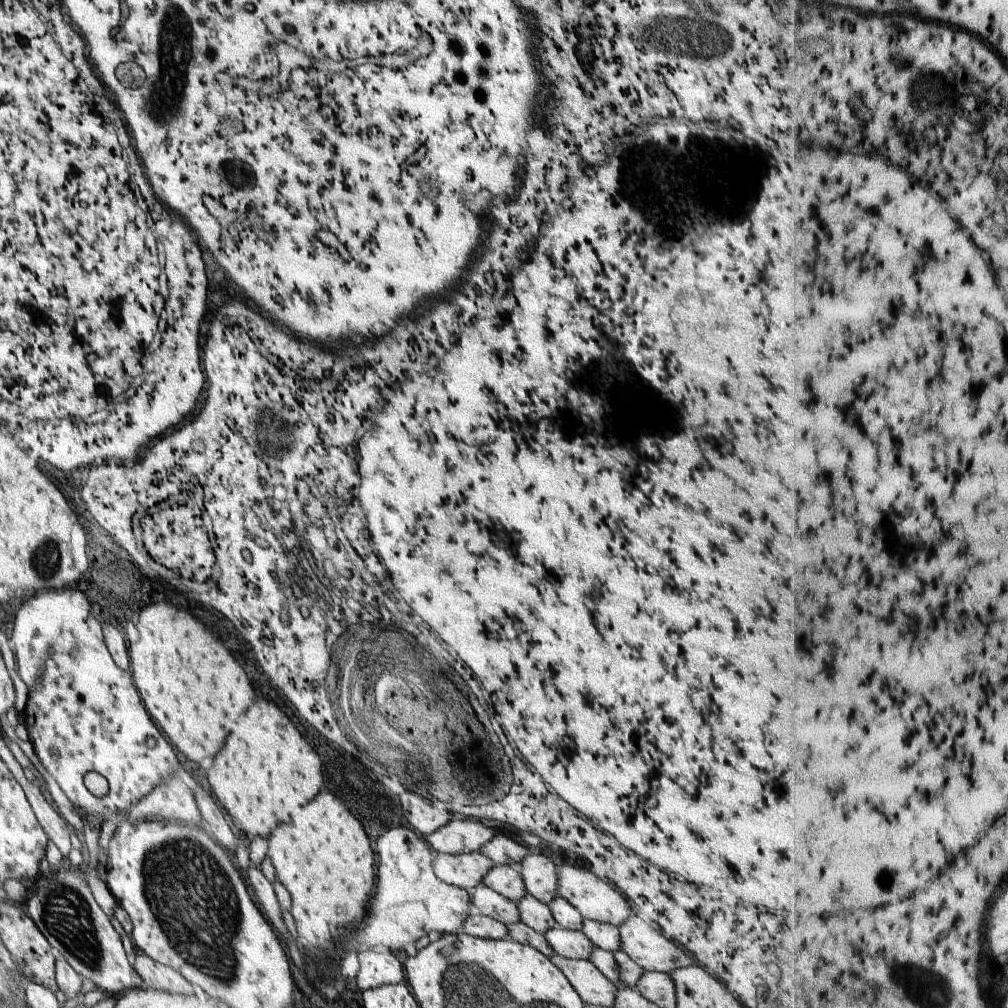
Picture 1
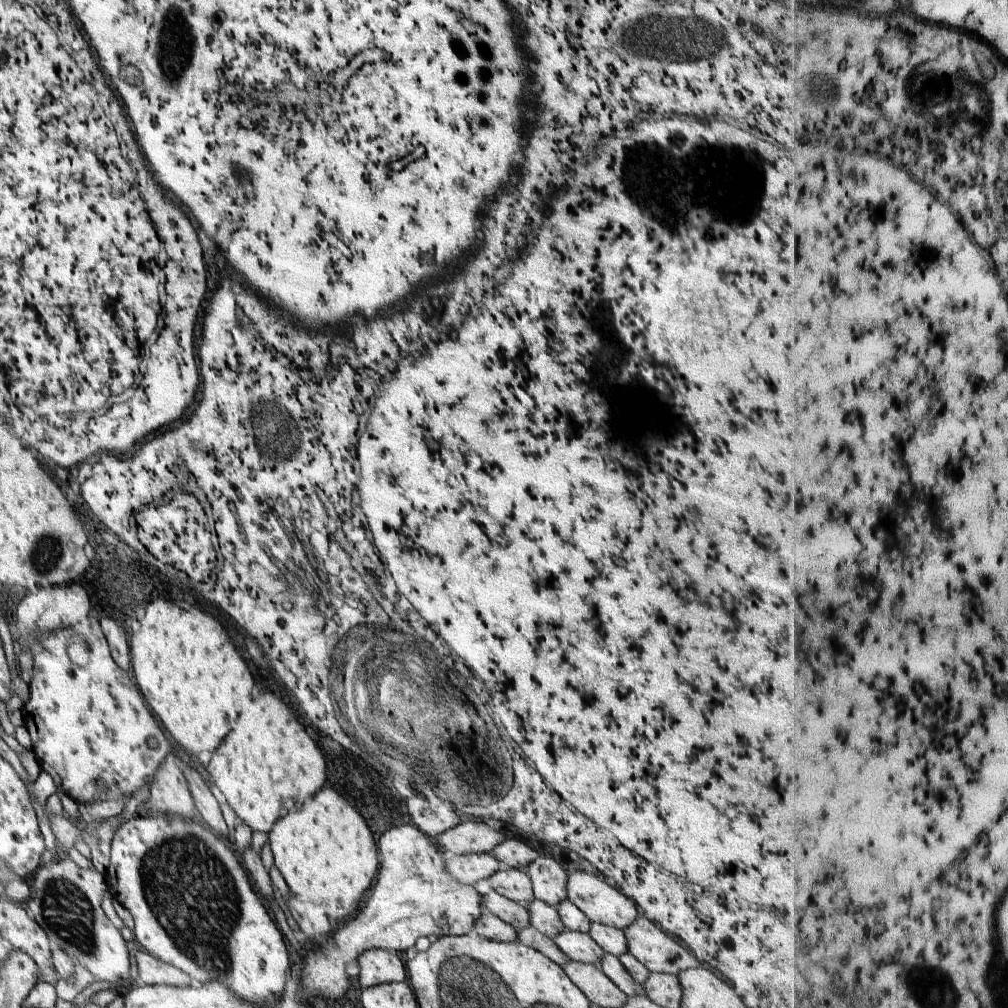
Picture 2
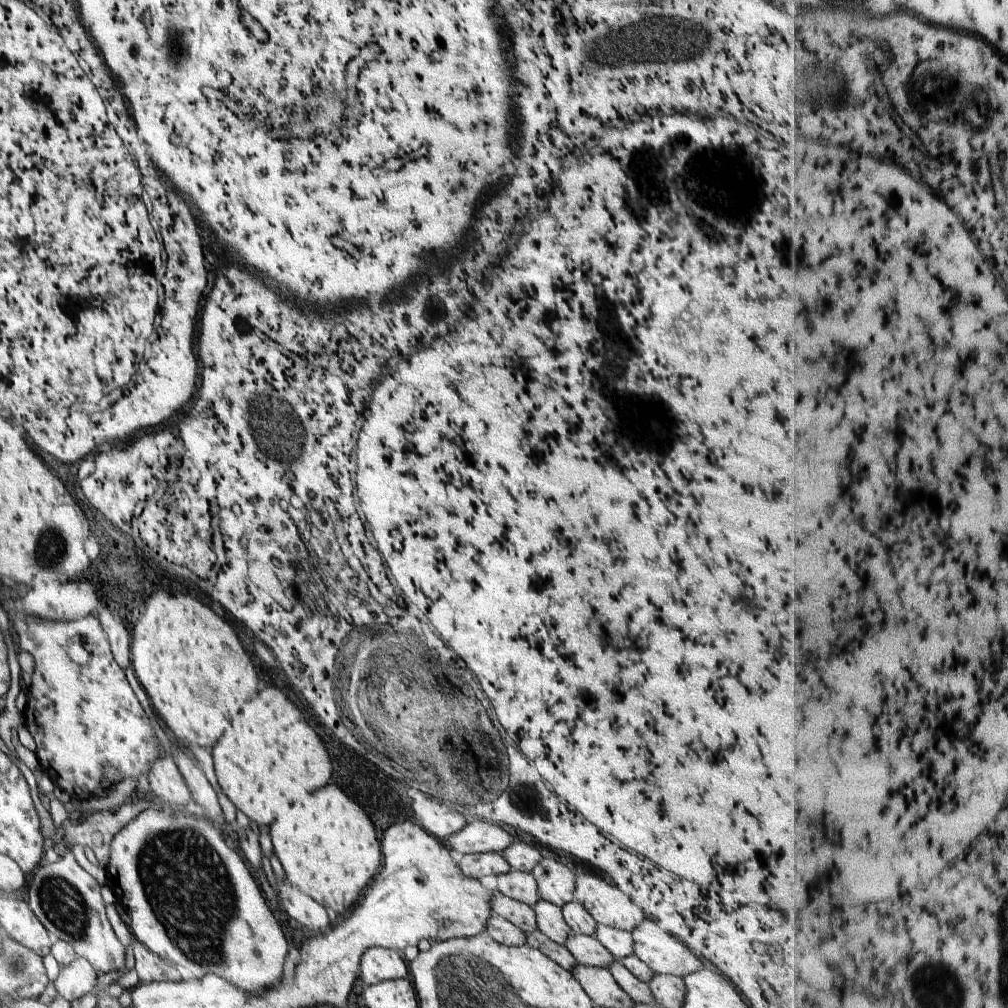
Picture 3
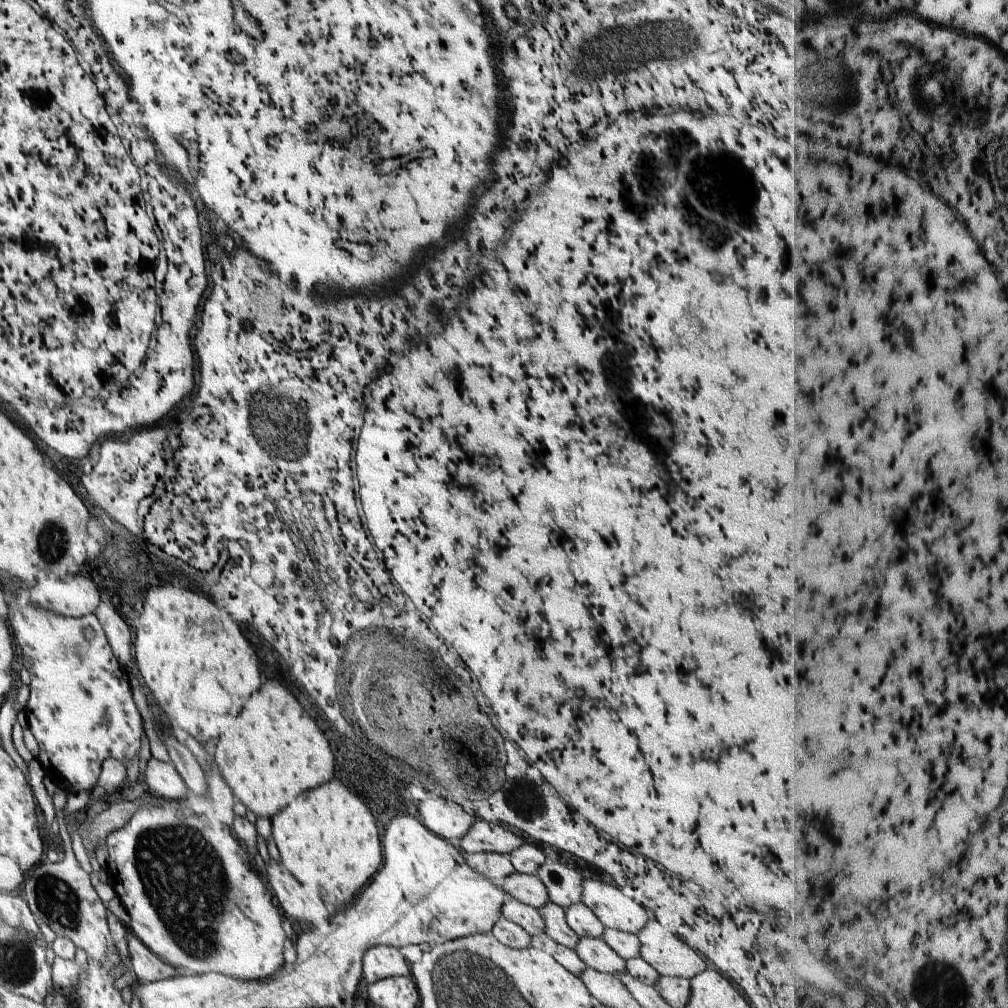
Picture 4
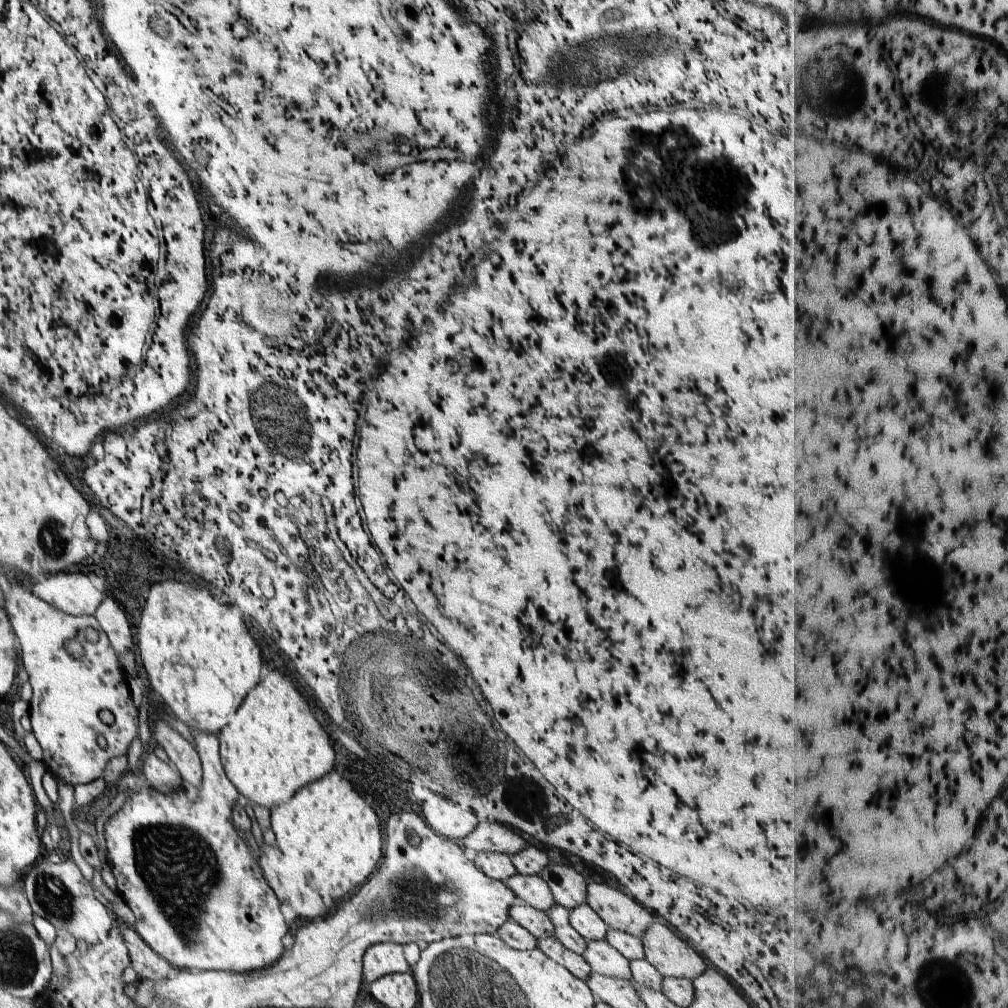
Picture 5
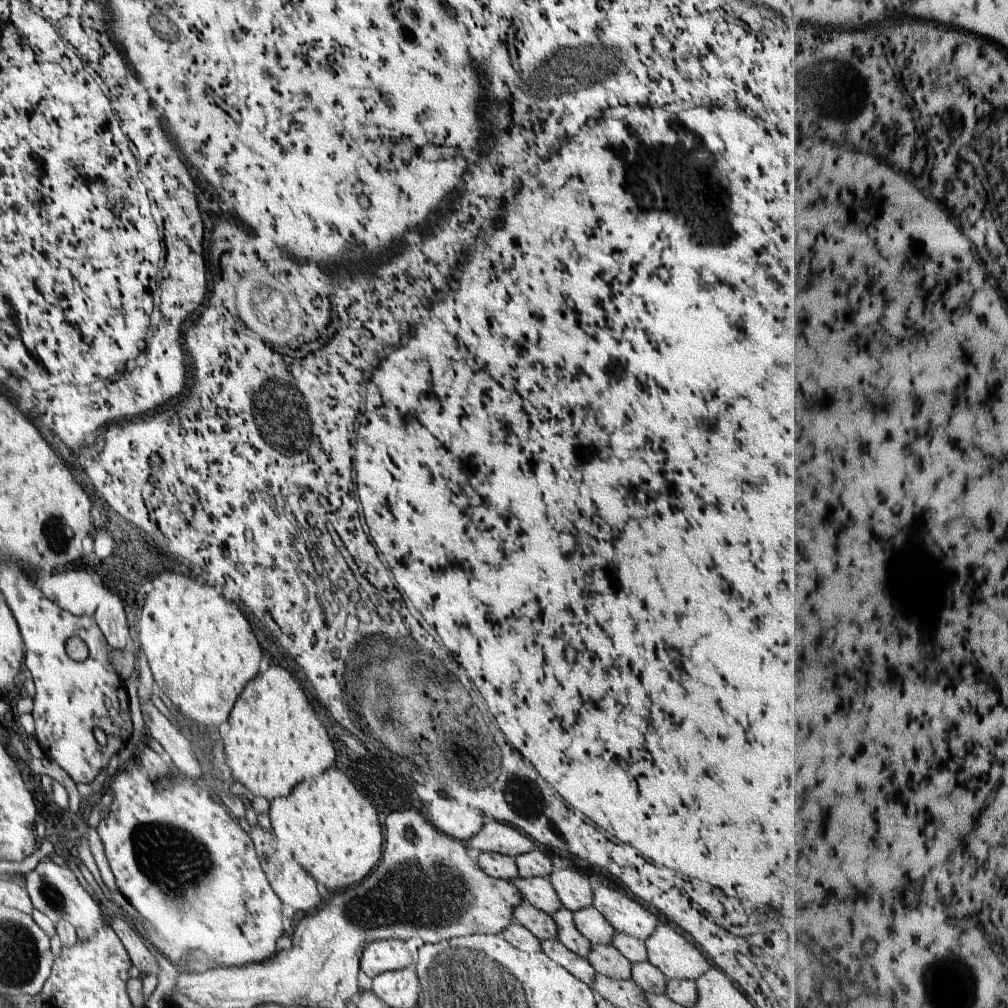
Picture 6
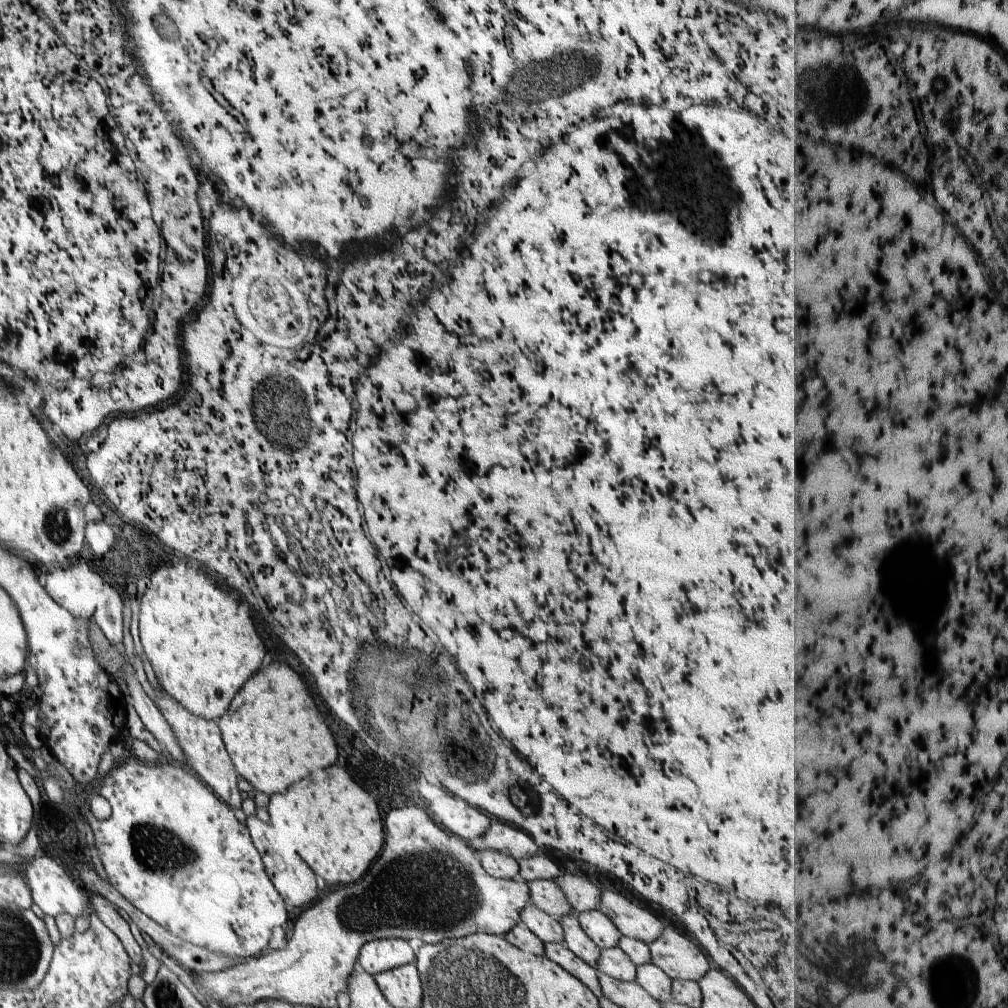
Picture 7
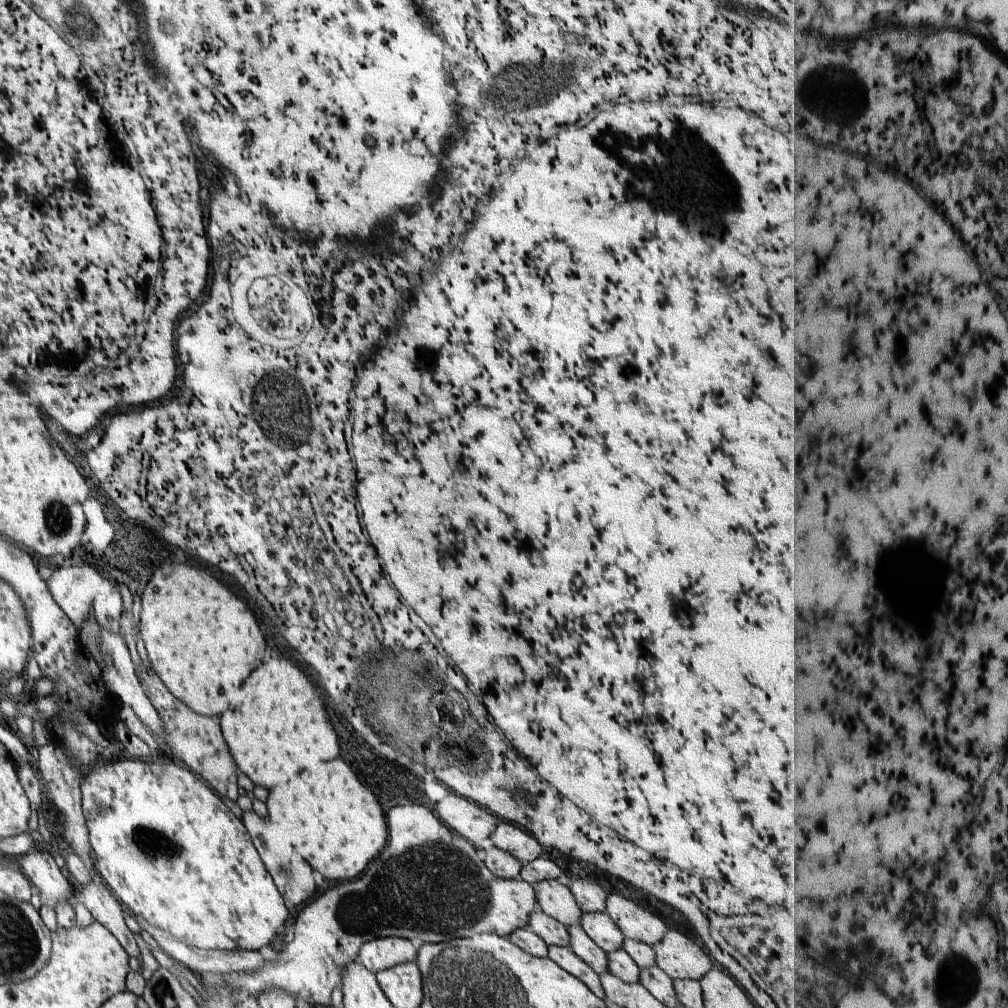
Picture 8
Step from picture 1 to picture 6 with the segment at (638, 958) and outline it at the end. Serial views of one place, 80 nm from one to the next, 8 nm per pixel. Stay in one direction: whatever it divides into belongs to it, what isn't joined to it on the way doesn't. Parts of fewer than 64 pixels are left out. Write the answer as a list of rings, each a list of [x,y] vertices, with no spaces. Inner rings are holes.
[[[659,922],[652,936],[645,941],[647,960],[659,968],[668,979],[695,981],[709,968],[706,958],[682,934],[664,922]]]

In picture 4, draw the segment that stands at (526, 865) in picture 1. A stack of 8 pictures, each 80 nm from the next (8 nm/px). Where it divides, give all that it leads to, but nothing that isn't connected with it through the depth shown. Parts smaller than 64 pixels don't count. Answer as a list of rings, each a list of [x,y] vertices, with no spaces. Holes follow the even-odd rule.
[[[546,862],[537,875],[547,888],[550,902],[563,909],[581,902],[583,877],[566,862]]]

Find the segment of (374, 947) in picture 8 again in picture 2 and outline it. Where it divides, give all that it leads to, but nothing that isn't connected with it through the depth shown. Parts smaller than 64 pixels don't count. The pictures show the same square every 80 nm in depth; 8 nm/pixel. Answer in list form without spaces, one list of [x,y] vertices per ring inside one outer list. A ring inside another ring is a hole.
[[[370,949],[358,958],[360,974],[358,982],[365,989],[376,985],[400,982],[406,978],[402,960],[394,949]]]

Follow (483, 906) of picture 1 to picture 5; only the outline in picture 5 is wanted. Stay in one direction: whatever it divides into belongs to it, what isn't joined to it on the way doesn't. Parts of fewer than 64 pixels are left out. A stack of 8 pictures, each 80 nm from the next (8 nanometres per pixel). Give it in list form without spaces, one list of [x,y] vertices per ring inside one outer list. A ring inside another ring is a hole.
[[[518,902],[510,907],[509,913],[512,920],[526,928],[537,939],[545,939],[555,934],[550,917],[540,909]]]

